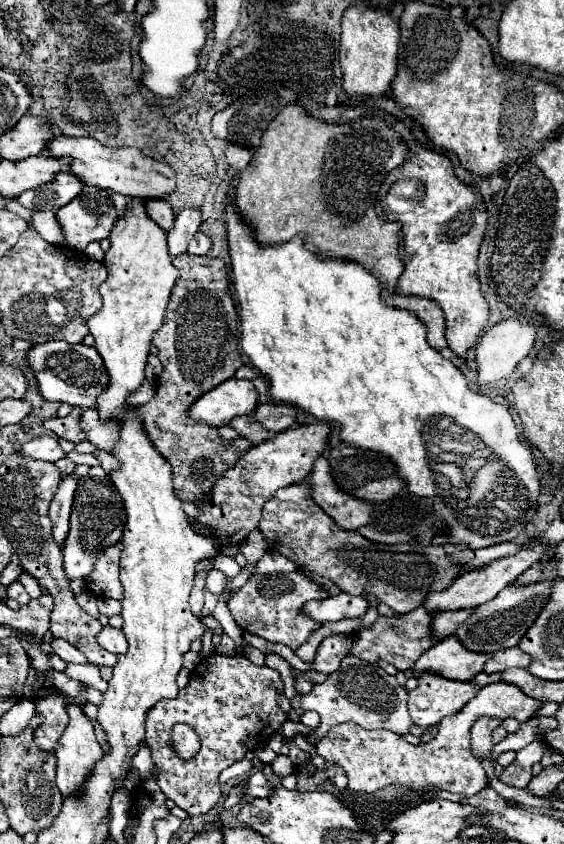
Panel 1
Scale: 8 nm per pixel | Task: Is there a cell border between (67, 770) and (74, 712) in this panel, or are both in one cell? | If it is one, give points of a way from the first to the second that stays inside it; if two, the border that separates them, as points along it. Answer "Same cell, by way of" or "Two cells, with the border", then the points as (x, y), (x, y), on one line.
Same cell, by way of (73, 741)

